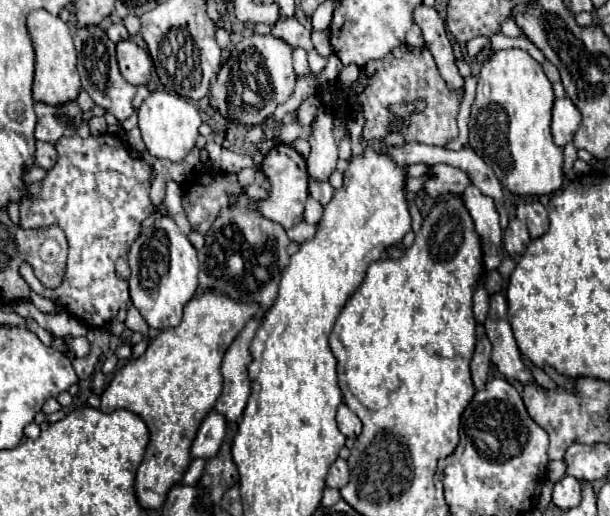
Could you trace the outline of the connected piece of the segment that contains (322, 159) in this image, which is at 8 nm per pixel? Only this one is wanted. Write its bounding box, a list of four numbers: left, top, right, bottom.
[306,110,338,182]

